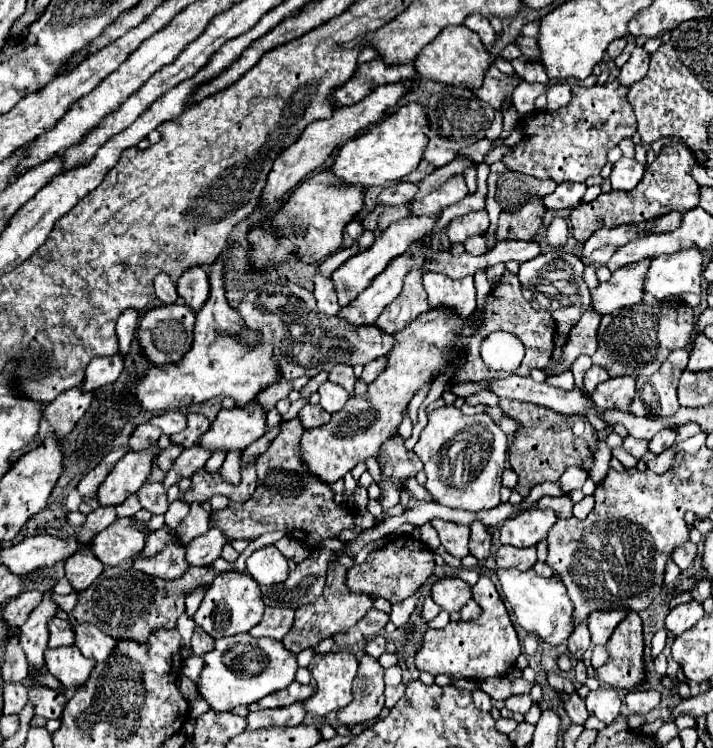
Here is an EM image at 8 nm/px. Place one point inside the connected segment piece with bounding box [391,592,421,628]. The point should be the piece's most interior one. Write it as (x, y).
(400, 614)

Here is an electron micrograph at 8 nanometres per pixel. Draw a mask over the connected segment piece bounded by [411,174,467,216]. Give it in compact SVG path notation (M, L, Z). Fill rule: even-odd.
M463 174L451 176L447 182L443 182L435 192L425 196L425 200L411 204L411 212L415 216L431 216L435 212L445 210L451 204L457 204L467 194L467 186L463 180Z

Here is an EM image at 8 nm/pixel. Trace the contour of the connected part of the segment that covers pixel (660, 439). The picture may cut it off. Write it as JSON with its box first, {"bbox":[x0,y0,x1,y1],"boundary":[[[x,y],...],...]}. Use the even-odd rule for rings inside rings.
{"bbox":[649,428,677,454],"boundary":[[[671,428],[661,430],[659,434],[655,434],[655,436],[649,440],[649,452],[661,454],[665,448],[669,448],[669,446],[675,442],[675,436],[677,436],[677,432],[671,430]]]}

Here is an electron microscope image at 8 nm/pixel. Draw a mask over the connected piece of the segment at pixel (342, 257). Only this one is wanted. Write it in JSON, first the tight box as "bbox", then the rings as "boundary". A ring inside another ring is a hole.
{"bbox":[317,242,361,276],"boundary":[[[355,242],[351,248],[343,248],[343,250],[337,250],[335,254],[331,254],[327,260],[323,260],[319,266],[317,266],[317,272],[319,274],[323,274],[323,276],[329,276],[329,274],[333,274],[345,260],[349,260],[351,256],[355,256],[357,252],[359,252],[361,248],[359,248],[359,244]]]}

